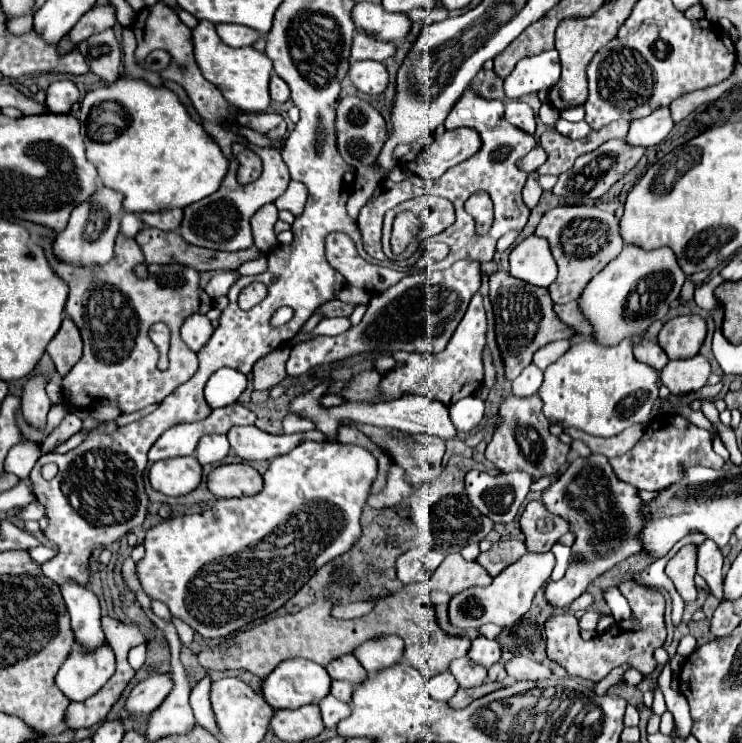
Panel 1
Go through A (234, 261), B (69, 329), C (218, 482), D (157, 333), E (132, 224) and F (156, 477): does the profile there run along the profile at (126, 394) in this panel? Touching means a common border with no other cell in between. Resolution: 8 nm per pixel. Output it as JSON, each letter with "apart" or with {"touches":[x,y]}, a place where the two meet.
{"A":{"touches":[176,264]},"B":{"touches":[81,339]},"C":"apart","D":{"touches":[157,346]},"E":{"touches":[126,237]},"F":"apart"}

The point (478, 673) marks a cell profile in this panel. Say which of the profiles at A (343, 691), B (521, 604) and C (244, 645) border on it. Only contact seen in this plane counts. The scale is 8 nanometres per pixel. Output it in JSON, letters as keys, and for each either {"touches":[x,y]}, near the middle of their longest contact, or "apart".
{"A":"apart","B":"apart","C":{"touches":[455,659]}}

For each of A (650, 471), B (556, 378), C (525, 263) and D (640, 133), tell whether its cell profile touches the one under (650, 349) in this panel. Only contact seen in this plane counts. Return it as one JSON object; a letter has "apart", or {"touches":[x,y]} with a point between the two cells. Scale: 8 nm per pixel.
{"A":"apart","B":{"touches":[643,362]},"C":"apart","D":"apart"}

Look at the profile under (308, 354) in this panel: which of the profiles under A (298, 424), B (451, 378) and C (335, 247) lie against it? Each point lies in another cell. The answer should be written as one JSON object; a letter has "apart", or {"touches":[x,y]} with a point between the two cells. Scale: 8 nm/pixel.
{"A":"apart","B":{"touches":[449,340]},"C":{"touches":[391,286]}}

